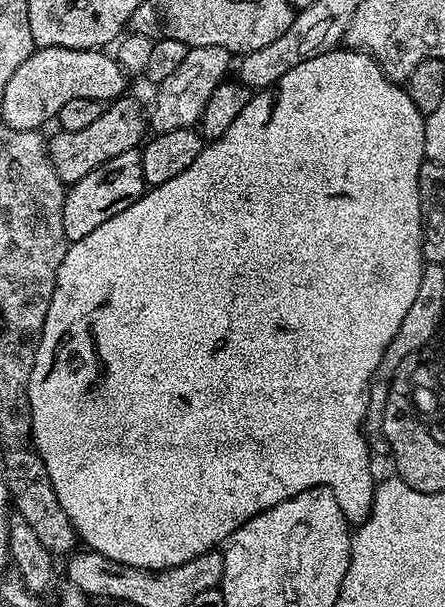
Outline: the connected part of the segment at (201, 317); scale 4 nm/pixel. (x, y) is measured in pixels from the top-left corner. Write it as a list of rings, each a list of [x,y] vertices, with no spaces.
[[[332,50],[332,51],[330,51],[330,52],[326,52],[326,53],[325,53],[325,54],[321,54],[321,55],[320,55],[320,56],[314,56],[314,57],[313,57],[313,58],[309,58],[309,59],[308,59],[308,60],[305,60],[305,61],[303,61],[303,67],[302,67],[302,68],[294,68],[294,69],[293,69],[293,70],[289,70],[289,74],[288,74],[288,75],[287,75],[287,76],[283,76],[283,77],[281,77],[281,79],[280,79],[280,80],[279,80],[279,83],[278,83],[278,84],[275,84],[275,85],[273,85],[273,86],[272,86],[272,88],[271,88],[271,89],[269,89],[269,90],[259,90],[259,91],[256,91],[256,92],[255,92],[255,93],[254,93],[254,95],[255,95],[255,97],[257,97],[257,99],[259,99],[259,104],[255,104],[255,103],[254,103],[254,102],[253,102],[253,101],[249,101],[249,103],[248,103],[248,104],[247,104],[247,105],[248,105],[248,106],[250,106],[250,107],[251,107],[251,112],[247,112],[247,111],[245,111],[245,110],[241,110],[241,114],[240,114],[240,115],[239,115],[239,116],[238,116],[238,118],[236,118],[236,119],[235,119],[235,120],[234,120],[234,124],[235,124],[235,136],[249,136],[249,138],[251,138],[251,140],[247,140],[247,150],[249,150],[249,152],[251,152],[251,154],[253,154],[253,156],[251,156],[251,164],[231,164],[231,162],[229,162],[229,160],[227,160],[227,158],[225,158],[225,156],[223,156],[223,154],[221,154],[221,148],[219,148],[219,152],[205,152],[205,154],[204,154],[204,155],[202,155],[202,156],[200,156],[200,157],[199,157],[199,162],[198,162],[198,164],[194,164],[194,165],[193,165],[193,166],[192,166],[192,167],[191,167],[191,166],[188,166],[188,168],[187,168],[187,169],[185,169],[185,172],[186,172],[186,173],[185,173],[185,174],[177,174],[177,178],[169,178],[169,182],[161,182],[161,183],[160,183],[160,184],[157,184],[157,185],[154,185],[154,186],[151,186],[151,187],[148,187],[148,188],[147,188],[147,189],[146,189],[146,191],[144,191],[144,193],[143,193],[143,197],[141,197],[141,198],[140,198],[140,200],[138,200],[138,201],[137,201],[137,202],[133,202],[133,206],[129,206],[129,210],[121,210],[121,214],[117,214],[117,215],[116,215],[116,216],[114,216],[114,217],[113,217],[113,218],[109,218],[109,222],[101,222],[101,226],[97,226],[97,230],[93,230],[93,234],[85,234],[85,238],[81,238],[81,239],[80,239],[80,240],[76,240],[76,241],[74,241],[74,243],[72,243],[72,244],[71,244],[71,245],[70,245],[70,247],[68,247],[68,249],[67,249],[67,253],[66,253],[66,254],[65,254],[65,258],[64,258],[64,259],[63,259],[63,261],[62,261],[62,262],[61,262],[61,270],[57,270],[57,278],[56,278],[56,279],[55,279],[55,289],[54,289],[54,290],[53,290],[53,298],[52,298],[52,299],[51,299],[51,301],[50,301],[50,302],[49,302],[49,314],[45,314],[45,326],[44,326],[44,327],[43,327],[43,333],[42,333],[42,334],[41,334],[41,338],[40,338],[40,339],[39,339],[39,345],[38,345],[38,346],[37,346],[37,358],[36,358],[36,359],[35,359],[35,361],[34,361],[34,362],[33,362],[33,374],[32,374],[32,375],[31,375],[31,377],[30,377],[30,378],[29,378],[29,406],[30,406],[30,407],[31,407],[31,437],[32,437],[32,438],[33,438],[33,439],[34,439],[34,440],[35,440],[35,451],[36,451],[36,452],[38,452],[38,453],[39,453],[39,457],[40,457],[40,458],[41,458],[41,462],[45,462],[45,470],[46,470],[46,471],[47,471],[47,473],[48,473],[48,474],[49,474],[49,478],[50,478],[50,479],[51,479],[51,485],[52,485],[52,486],[53,486],[53,490],[54,490],[54,491],[55,491],[55,493],[56,493],[56,494],[57,494],[57,502],[61,502],[61,506],[62,506],[62,507],[63,507],[63,508],[64,508],[64,510],[65,510],[65,514],[69,514],[69,522],[73,522],[73,526],[74,526],[74,527],[75,527],[75,534],[76,534],[76,537],[78,537],[78,539],[79,539],[79,540],[80,540],[80,541],[82,541],[82,543],[83,543],[83,540],[84,540],[84,542],[85,542],[85,543],[87,543],[87,544],[84,544],[84,545],[86,545],[86,547],[87,547],[87,548],[88,548],[88,549],[90,549],[90,551],[93,551],[93,552],[100,552],[100,553],[101,553],[101,554],[105,554],[105,558],[113,558],[113,562],[121,562],[121,563],[122,563],[122,564],[124,564],[124,565],[125,565],[125,566],[133,566],[133,567],[134,567],[134,568],[148,568],[148,569],[149,569],[149,570],[165,570],[165,569],[166,569],[166,568],[168,568],[168,567],[169,567],[169,566],[181,566],[181,562],[189,562],[189,558],[197,558],[197,554],[205,554],[205,553],[206,553],[206,552],[210,552],[210,551],[212,551],[212,550],[215,550],[215,549],[218,549],[218,548],[219,548],[219,547],[220,547],[220,545],[222,545],[222,544],[223,544],[223,543],[224,543],[224,542],[226,542],[226,541],[227,541],[227,540],[228,540],[228,539],[229,539],[229,538],[230,538],[230,536],[231,536],[231,535],[232,535],[232,534],[233,534],[233,533],[234,533],[234,532],[235,532],[235,531],[237,531],[237,530],[238,530],[238,528],[239,528],[239,527],[240,527],[240,526],[242,526],[242,524],[243,524],[243,523],[247,523],[247,522],[249,522],[249,520],[250,520],[250,519],[251,519],[251,518],[253,518],[253,517],[254,517],[254,516],[255,516],[255,515],[259,515],[259,514],[261,514],[261,513],[262,513],[262,512],[263,512],[263,511],[267,511],[267,510],[269,510],[269,509],[270,509],[270,508],[271,508],[271,507],[275,507],[275,506],[277,506],[277,504],[278,504],[278,503],[281,503],[281,502],[285,502],[285,501],[286,501],[286,500],[287,500],[287,499],[291,499],[291,498],[293,498],[293,497],[294,497],[294,496],[295,496],[295,495],[297,495],[297,494],[301,494],[301,492],[302,492],[302,491],[307,491],[307,490],[309,490],[309,489],[310,489],[310,488],[313,488],[313,487],[327,487],[327,488],[328,488],[328,489],[329,489],[329,490],[331,490],[331,491],[332,491],[332,492],[333,492],[333,496],[334,496],[334,497],[335,497],[335,498],[337,498],[337,505],[339,505],[339,507],[340,507],[340,508],[341,508],[341,510],[342,510],[342,511],[343,511],[343,512],[344,512],[344,518],[346,518],[346,519],[347,519],[347,523],[348,523],[348,524],[349,524],[349,525],[351,525],[351,526],[358,526],[358,525],[360,525],[360,524],[362,524],[362,523],[363,523],[363,521],[364,521],[364,520],[366,520],[366,519],[367,519],[367,515],[369,515],[369,514],[370,514],[370,512],[371,512],[371,503],[372,503],[372,502],[373,502],[373,494],[374,494],[374,493],[375,493],[375,486],[376,486],[376,483],[377,483],[377,476],[374,476],[374,474],[373,474],[373,473],[371,473],[371,452],[370,452],[370,450],[369,450],[369,449],[367,449],[367,440],[366,440],[366,438],[365,438],[365,437],[363,437],[363,419],[365,419],[365,418],[366,418],[366,416],[367,416],[367,392],[368,392],[368,393],[370,393],[370,392],[371,392],[371,391],[372,391],[372,387],[371,387],[371,380],[372,380],[372,378],[373,378],[373,377],[374,377],[374,376],[375,376],[375,371],[376,371],[376,370],[377,370],[377,366],[378,366],[378,365],[379,365],[379,363],[380,363],[380,362],[381,362],[381,354],[385,354],[385,346],[389,346],[389,342],[393,342],[393,334],[397,334],[397,326],[401,326],[401,322],[402,322],[402,320],[403,320],[403,319],[404,319],[404,318],[405,318],[405,313],[407,313],[407,311],[408,311],[408,310],[409,310],[409,306],[413,306],[413,298],[417,298],[417,286],[421,286],[421,274],[422,274],[422,273],[423,273],[423,266],[424,266],[424,263],[425,263],[425,261],[424,261],[424,258],[423,258],[423,223],[422,223],[422,222],[421,222],[421,202],[420,202],[420,201],[419,201],[419,191],[418,191],[418,190],[417,190],[417,178],[418,178],[418,177],[419,177],[419,171],[420,171],[420,170],[421,170],[421,166],[422,166],[422,165],[423,165],[423,164],[424,164],[424,163],[425,163],[425,126],[424,126],[424,125],[423,125],[423,122],[424,122],[424,119],[425,119],[425,116],[424,116],[424,113],[421,113],[421,112],[419,112],[419,111],[418,111],[418,110],[417,110],[417,106],[413,106],[413,100],[412,100],[412,99],[411,99],[411,98],[409,98],[409,94],[408,94],[408,93],[407,93],[407,89],[406,89],[406,87],[403,87],[403,86],[400,86],[400,85],[399,85],[399,84],[398,84],[398,83],[396,83],[396,81],[393,81],[393,80],[390,80],[390,78],[388,78],[388,76],[386,76],[386,74],[384,74],[384,73],[383,73],[383,71],[382,71],[382,70],[381,70],[381,66],[380,66],[380,65],[379,65],[379,64],[378,64],[378,63],[377,63],[377,61],[376,61],[376,60],[374,60],[374,58],[373,58],[373,57],[371,57],[371,56],[368,56],[368,55],[367,55],[367,53],[366,53],[366,52],[357,52],[357,51],[354,51],[354,50]]]

